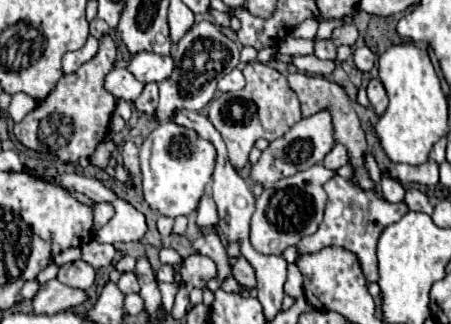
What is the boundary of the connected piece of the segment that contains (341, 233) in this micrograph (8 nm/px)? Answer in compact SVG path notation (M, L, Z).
M334 175L324 185L324 191L328 195L324 219L322 219L322 223L320 223L320 227L318 227L316 233L312 233L308 237L302 237L298 241L300 255L320 251L320 249L324 249L328 245L344 247L344 249L352 251L358 257L366 279L370 283L376 283L378 281L378 259L376 259L376 243L378 243L378 237L382 235L382 231L388 225L396 223L398 219L402 219L410 211L408 205L404 201L402 203L390 203L390 201L386 201L374 189L358 189L358 185L354 185L354 181L344 179L340 175Z

